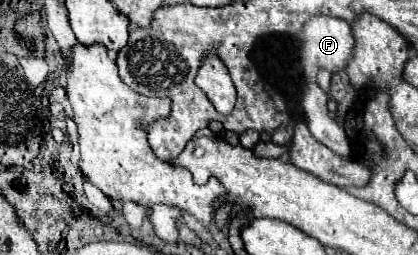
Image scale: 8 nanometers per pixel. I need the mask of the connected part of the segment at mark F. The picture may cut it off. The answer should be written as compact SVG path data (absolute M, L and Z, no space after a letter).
M314 16L302 28L302 60L330 72L344 70L350 60L354 38L350 24L342 18Z

